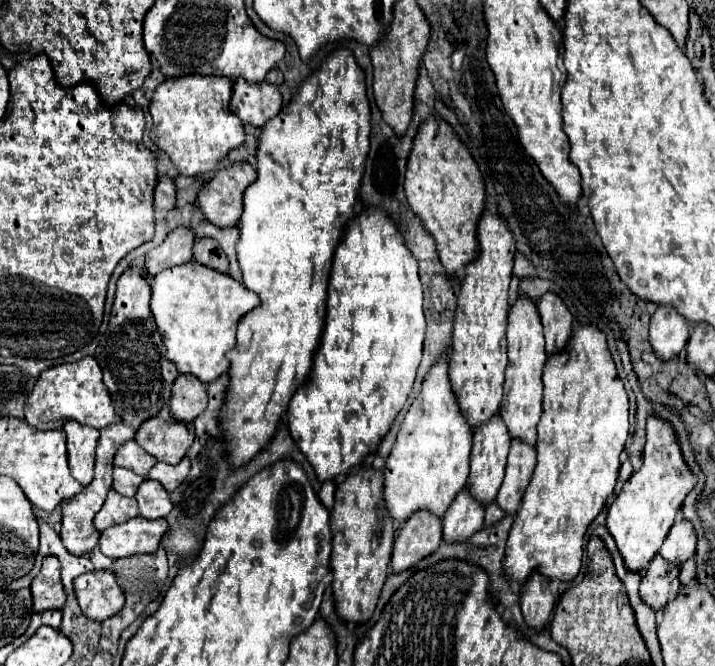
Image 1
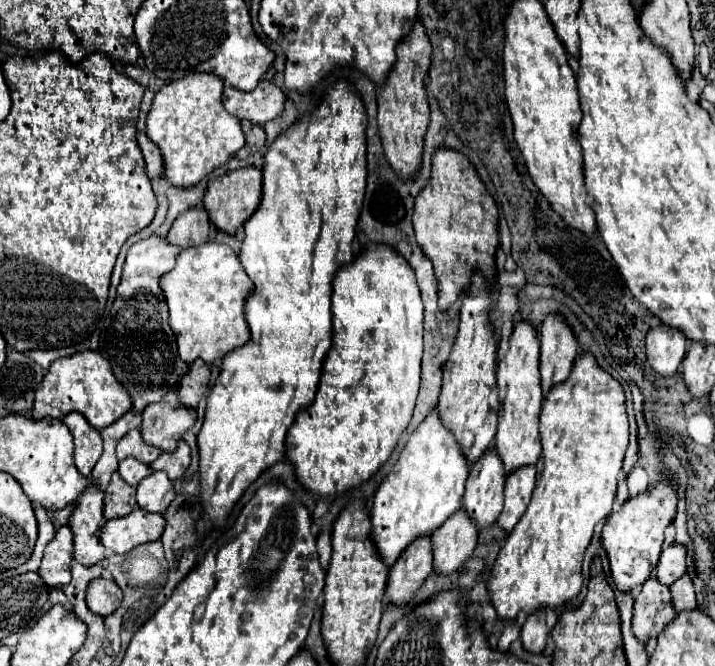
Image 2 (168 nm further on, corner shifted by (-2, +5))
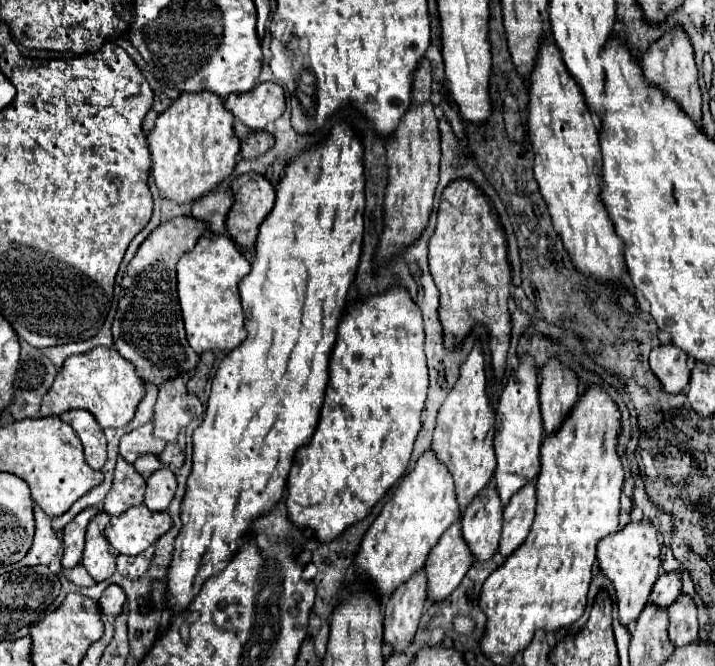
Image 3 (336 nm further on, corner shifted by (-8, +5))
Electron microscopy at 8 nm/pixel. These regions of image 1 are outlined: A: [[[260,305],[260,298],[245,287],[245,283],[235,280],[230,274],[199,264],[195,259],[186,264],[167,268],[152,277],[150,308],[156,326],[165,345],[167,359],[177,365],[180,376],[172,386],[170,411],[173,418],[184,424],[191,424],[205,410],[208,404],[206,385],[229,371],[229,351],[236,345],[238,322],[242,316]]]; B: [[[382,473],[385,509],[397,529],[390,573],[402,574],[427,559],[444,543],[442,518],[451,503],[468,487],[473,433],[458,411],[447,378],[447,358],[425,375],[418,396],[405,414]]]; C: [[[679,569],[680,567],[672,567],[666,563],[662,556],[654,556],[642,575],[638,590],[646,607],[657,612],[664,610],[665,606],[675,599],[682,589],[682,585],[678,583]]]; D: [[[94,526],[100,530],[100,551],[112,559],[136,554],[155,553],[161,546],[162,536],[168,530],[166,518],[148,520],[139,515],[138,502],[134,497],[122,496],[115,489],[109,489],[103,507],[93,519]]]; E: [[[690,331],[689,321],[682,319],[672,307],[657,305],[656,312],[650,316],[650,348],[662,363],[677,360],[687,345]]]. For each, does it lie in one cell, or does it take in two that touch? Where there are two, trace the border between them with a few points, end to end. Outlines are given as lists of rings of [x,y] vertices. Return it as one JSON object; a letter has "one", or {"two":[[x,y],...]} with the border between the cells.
{"A":{"two":[[180,374],[193,373],[205,385]]},"B":{"two":[[441,519],[427,510],[417,510],[397,530]]},"C":"one","D":{"two":[[138,515],[119,523],[100,531]]},"E":"one"}

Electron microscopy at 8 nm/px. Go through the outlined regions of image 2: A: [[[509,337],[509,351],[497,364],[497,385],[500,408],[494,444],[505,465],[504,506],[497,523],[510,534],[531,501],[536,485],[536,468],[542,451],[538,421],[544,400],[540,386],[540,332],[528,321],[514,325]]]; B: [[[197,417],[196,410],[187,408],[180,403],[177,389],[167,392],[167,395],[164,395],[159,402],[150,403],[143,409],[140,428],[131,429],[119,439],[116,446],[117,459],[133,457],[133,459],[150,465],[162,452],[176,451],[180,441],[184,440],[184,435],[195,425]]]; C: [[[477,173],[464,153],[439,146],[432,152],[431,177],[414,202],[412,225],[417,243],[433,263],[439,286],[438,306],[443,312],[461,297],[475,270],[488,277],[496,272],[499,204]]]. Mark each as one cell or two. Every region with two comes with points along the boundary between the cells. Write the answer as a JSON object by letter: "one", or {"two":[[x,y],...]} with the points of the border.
{"A":{"two":[[534,465],[524,464],[506,474]]},"B":{"two":[[140,428],[142,438],[161,452]]},"C":"one"}

